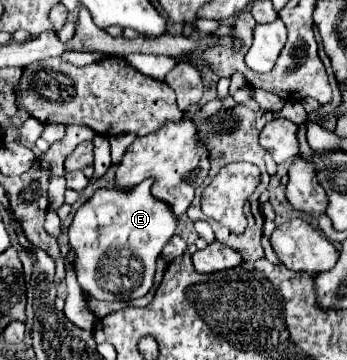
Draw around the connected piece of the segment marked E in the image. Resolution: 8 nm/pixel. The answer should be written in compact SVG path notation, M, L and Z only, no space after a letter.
M147 178L131 190L99 188L75 212L69 226L69 244L77 254L75 272L81 288L97 300L127 302L145 296L153 286L155 260L177 228L177 216L171 206L151 196L153 182Z

